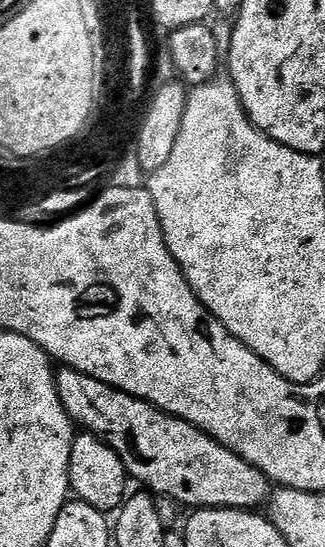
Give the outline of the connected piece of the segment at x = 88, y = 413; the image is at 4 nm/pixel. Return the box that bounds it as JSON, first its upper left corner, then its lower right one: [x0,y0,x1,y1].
[55,370,271,510]

